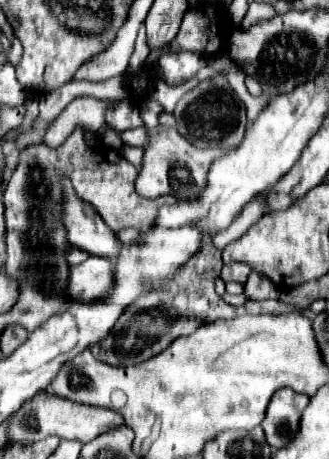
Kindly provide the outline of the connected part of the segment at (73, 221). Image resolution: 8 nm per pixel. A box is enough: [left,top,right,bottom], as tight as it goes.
[64,181,122,259]

